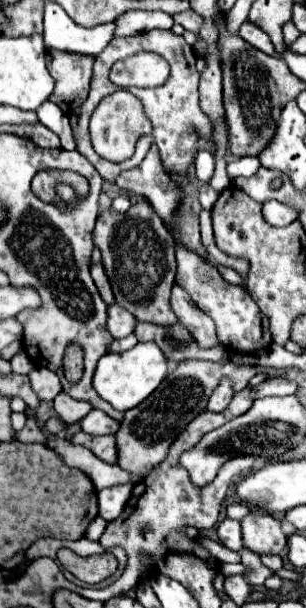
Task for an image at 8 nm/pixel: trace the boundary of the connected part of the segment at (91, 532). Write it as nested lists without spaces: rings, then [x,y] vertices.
[[[97,517],[95,521],[91,521],[91,525],[89,525],[89,529],[87,529],[87,533],[85,533],[85,537],[87,539],[93,539],[93,541],[97,541],[99,537],[101,537],[101,533],[105,531],[105,521],[101,519],[101,517]]]

